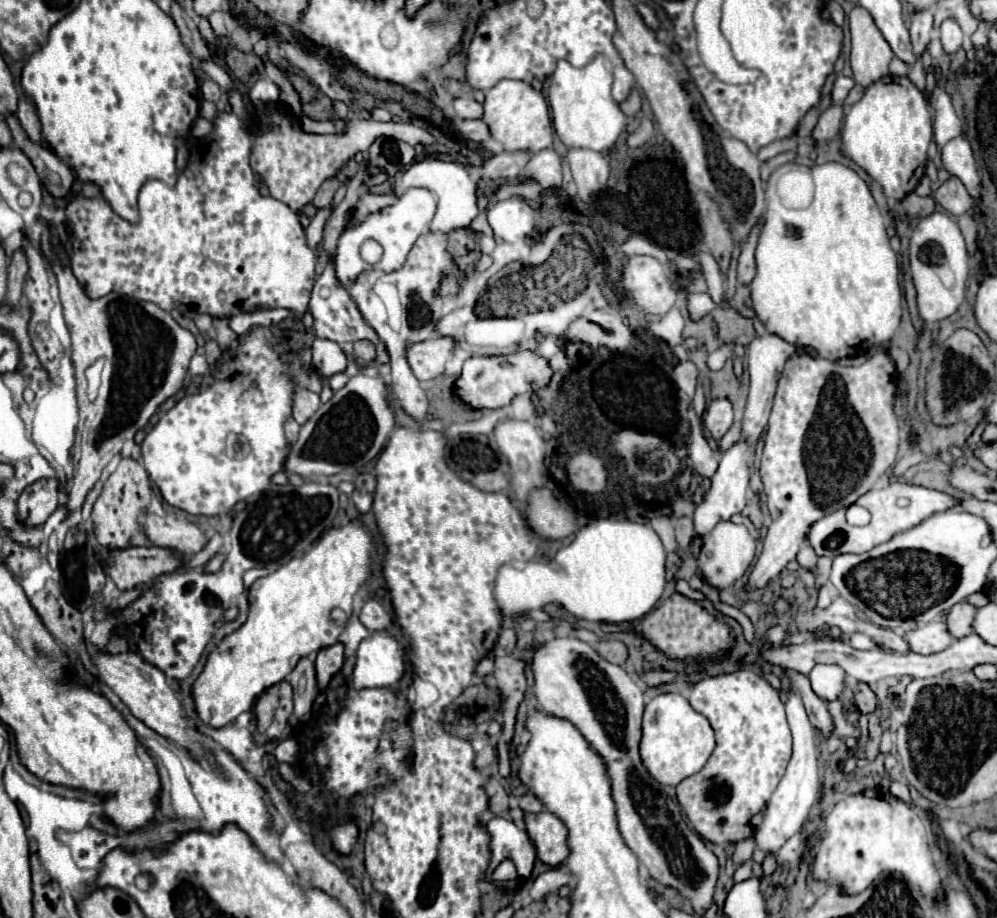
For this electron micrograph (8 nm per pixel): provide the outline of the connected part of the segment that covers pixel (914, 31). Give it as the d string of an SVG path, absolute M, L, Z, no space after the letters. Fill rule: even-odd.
M920 10L920 12L912 12L908 16L908 20L910 20L910 38L912 38L914 52L916 52L916 56L920 56L930 42L932 14L930 14L930 10Z

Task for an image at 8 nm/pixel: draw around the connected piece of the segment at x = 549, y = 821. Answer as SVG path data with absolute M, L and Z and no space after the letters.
M550 812L526 814L526 830L534 840L538 858L548 866L558 866L570 854L568 830L564 822Z

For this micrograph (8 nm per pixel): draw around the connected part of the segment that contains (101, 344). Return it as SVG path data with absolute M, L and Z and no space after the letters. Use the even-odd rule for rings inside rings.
M52 256L50 268L58 280L60 302L62 302L64 318L66 318L66 324L70 330L72 364L74 364L74 372L76 372L76 394L78 394L78 408L80 408L80 422L78 422L74 454L72 454L74 486L72 486L72 492L68 494L70 496L68 510L74 512L82 506L88 490L100 480L100 474L108 466L108 462L116 454L120 454L124 442L132 440L136 436L136 432L140 428L144 428L148 424L148 420L156 414L160 404L166 402L170 396L174 396L182 388L182 382L184 382L186 370L188 370L188 362L196 354L196 338L192 336L192 332L182 328L170 316L170 312L162 310L154 302L140 302L140 300L120 296L120 294L108 294L98 300L90 300L84 294L84 290L80 288L80 284L76 282L70 266L60 266L58 258ZM100 356L106 358L106 364L102 370L102 386L98 390L96 400L88 402L84 370L86 370L88 362L92 362L90 358L100 358Z

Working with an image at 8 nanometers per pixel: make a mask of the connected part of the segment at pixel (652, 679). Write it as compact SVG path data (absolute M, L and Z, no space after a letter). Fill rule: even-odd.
M650 670L642 676L642 682L648 684L648 686L658 686L658 684L664 684L664 682L670 682L674 680L676 674L674 672L666 672L666 670Z

